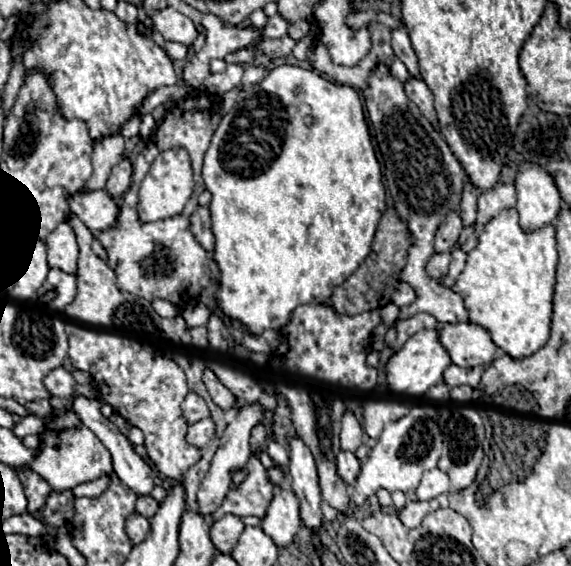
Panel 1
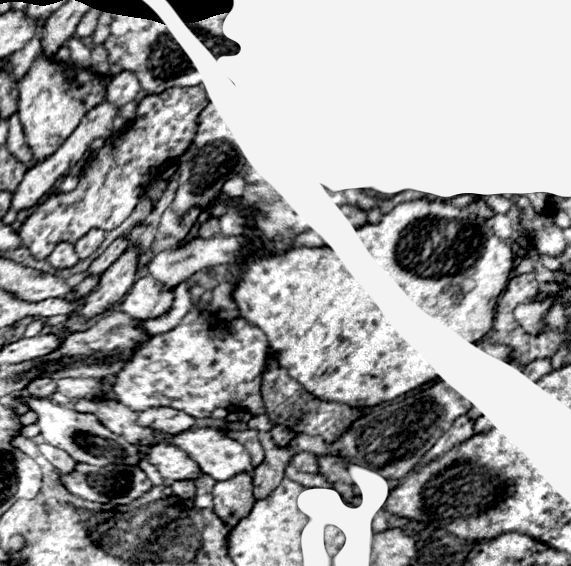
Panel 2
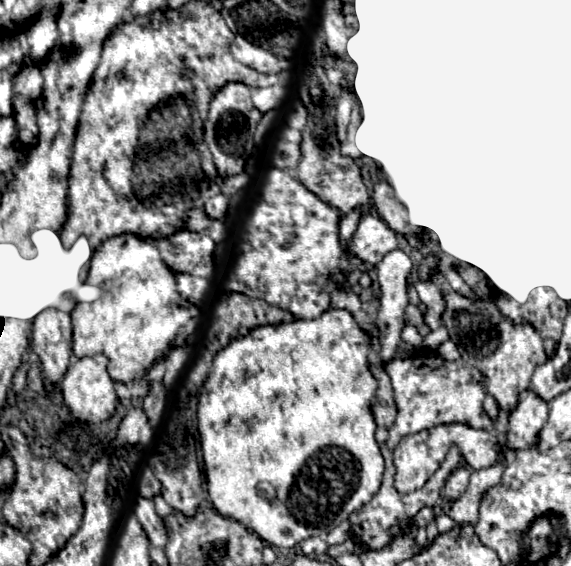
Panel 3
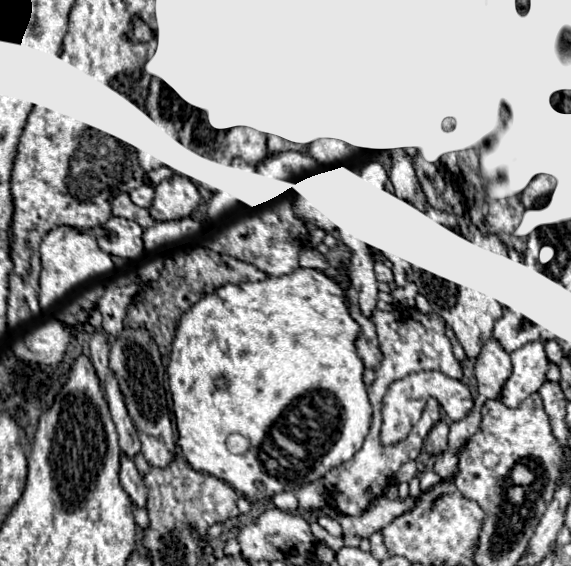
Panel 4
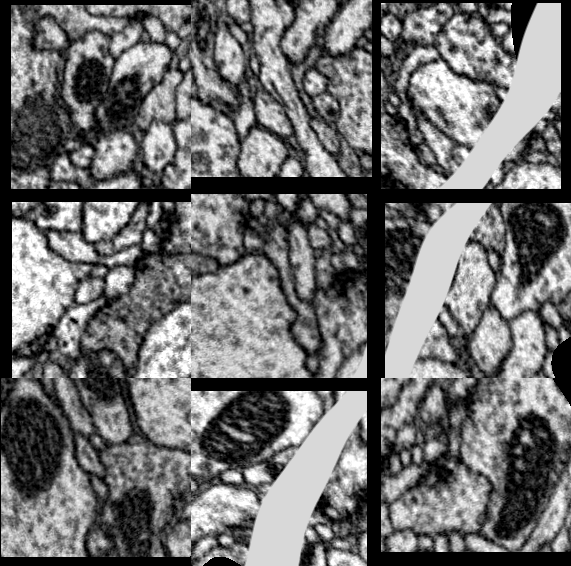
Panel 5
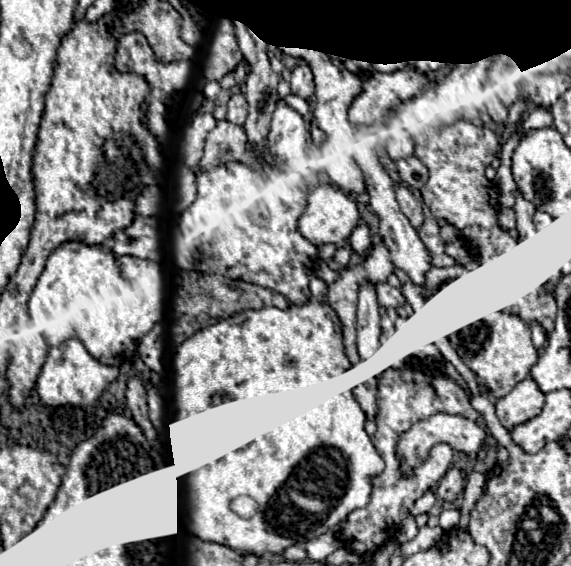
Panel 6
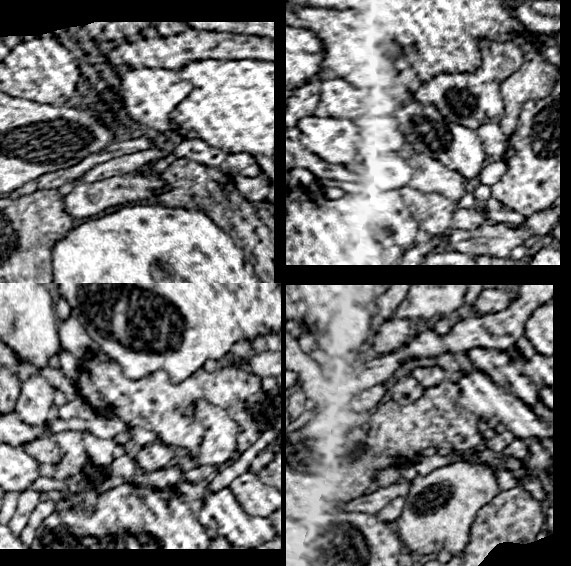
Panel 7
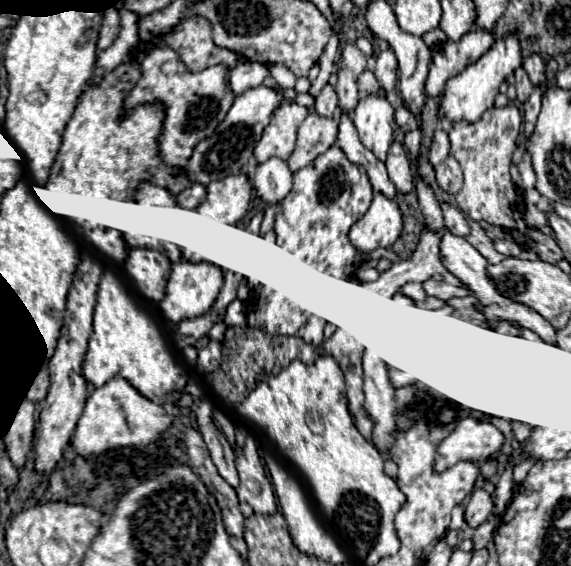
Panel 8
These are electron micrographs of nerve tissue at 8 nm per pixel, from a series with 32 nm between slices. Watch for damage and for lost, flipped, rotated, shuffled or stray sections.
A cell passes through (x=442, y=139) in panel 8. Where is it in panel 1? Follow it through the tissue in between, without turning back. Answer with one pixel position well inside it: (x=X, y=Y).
(x=199, y=433)

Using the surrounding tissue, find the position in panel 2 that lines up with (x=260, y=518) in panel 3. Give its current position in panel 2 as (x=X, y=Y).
(x=486, y=289)

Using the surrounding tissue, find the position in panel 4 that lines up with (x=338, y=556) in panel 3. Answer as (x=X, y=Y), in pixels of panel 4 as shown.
(x=313, y=516)

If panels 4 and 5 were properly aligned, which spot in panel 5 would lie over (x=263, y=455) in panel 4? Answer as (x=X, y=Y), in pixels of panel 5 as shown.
(x=208, y=442)

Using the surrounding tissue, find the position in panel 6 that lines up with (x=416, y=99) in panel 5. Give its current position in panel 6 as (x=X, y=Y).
(x=520, y=165)

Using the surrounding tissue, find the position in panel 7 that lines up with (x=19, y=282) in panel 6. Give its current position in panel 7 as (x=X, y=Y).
(x=269, y=47)

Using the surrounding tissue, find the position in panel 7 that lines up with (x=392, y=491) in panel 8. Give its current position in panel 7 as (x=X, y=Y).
(x=189, y=365)

